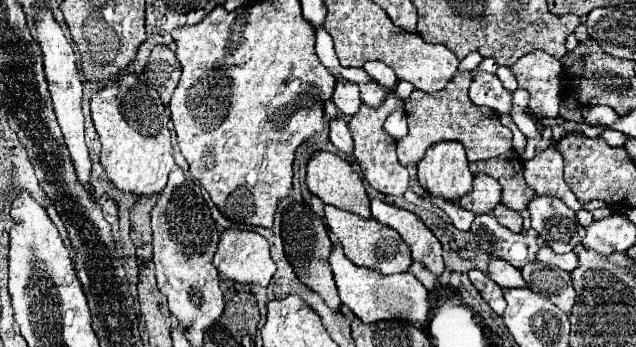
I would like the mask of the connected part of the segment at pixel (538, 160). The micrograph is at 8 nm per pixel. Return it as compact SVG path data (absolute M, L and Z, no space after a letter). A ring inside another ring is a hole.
M551 142L551 146L541 152L535 154L531 160L525 162L525 180L529 182L529 186L533 186L535 194L549 194L549 196L557 196L561 198L571 210L587 210L593 212L597 208L607 206L609 210L615 207L595 200L589 204L581 204L575 194L569 190L569 186L563 180L563 160L561 154L555 150L555 142Z

